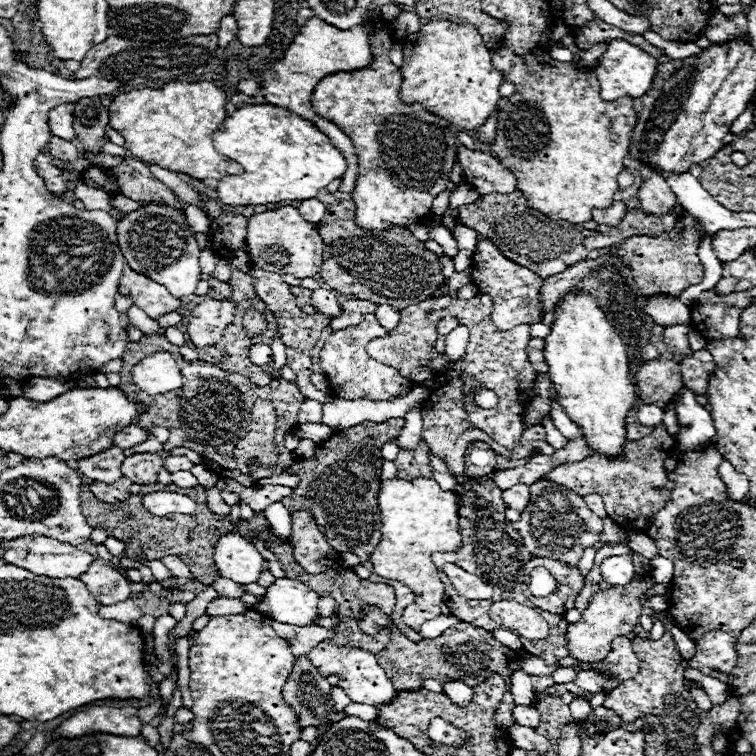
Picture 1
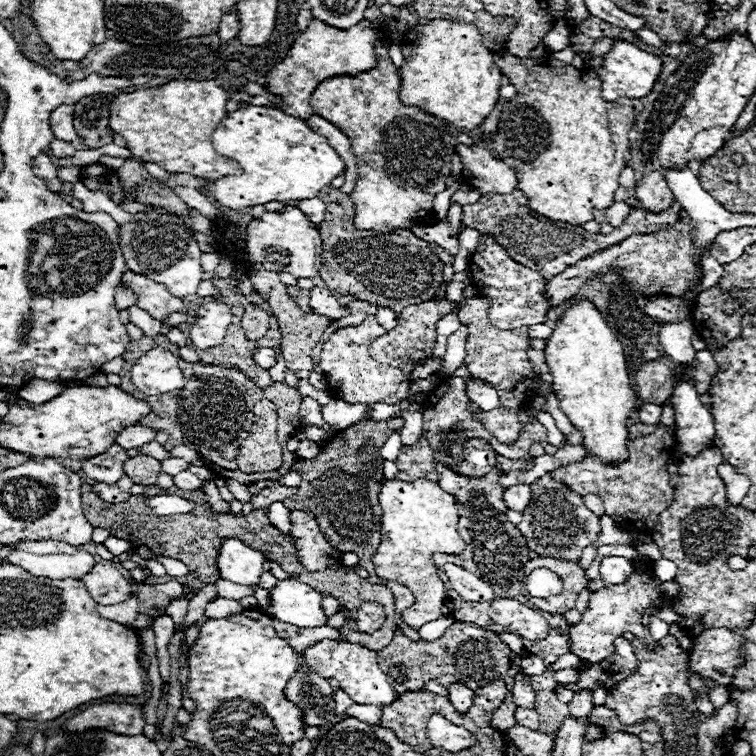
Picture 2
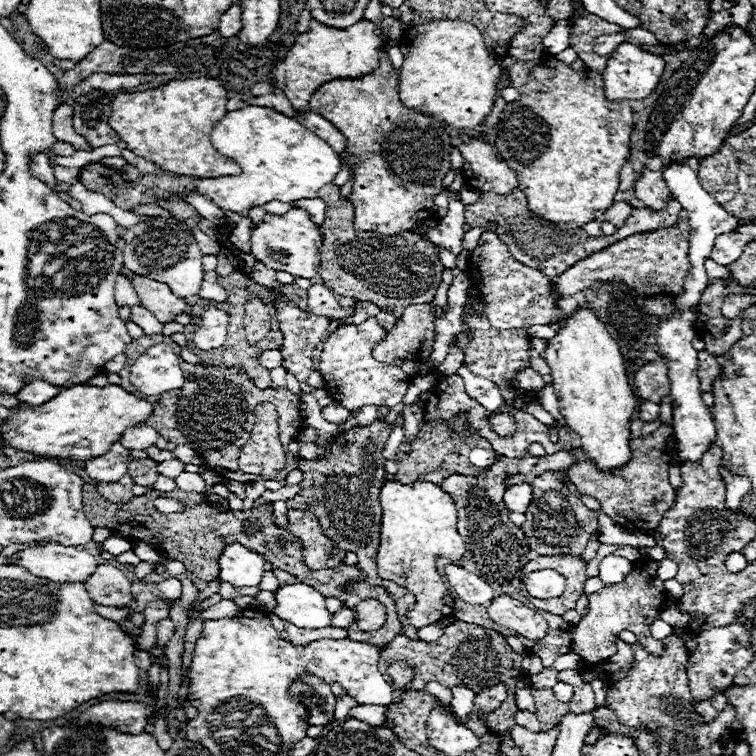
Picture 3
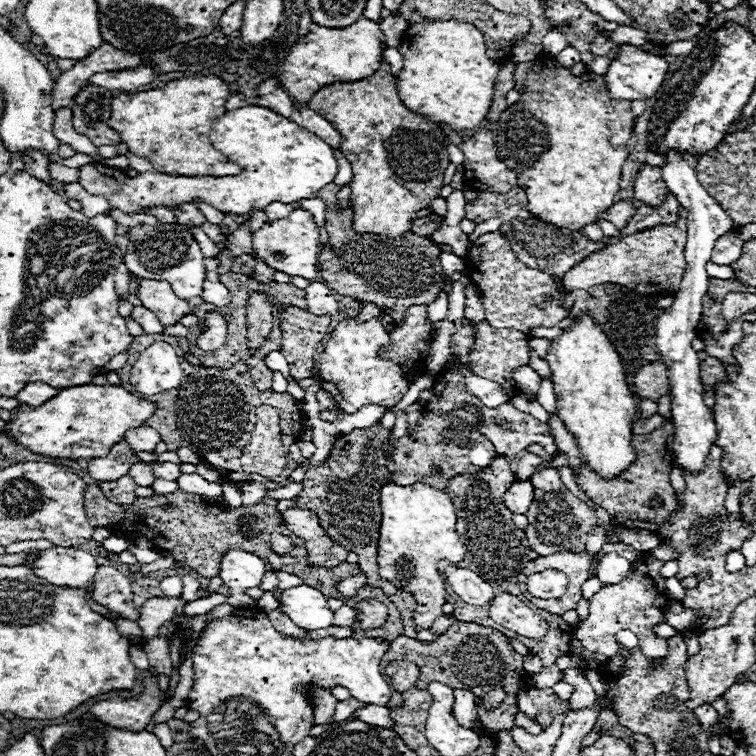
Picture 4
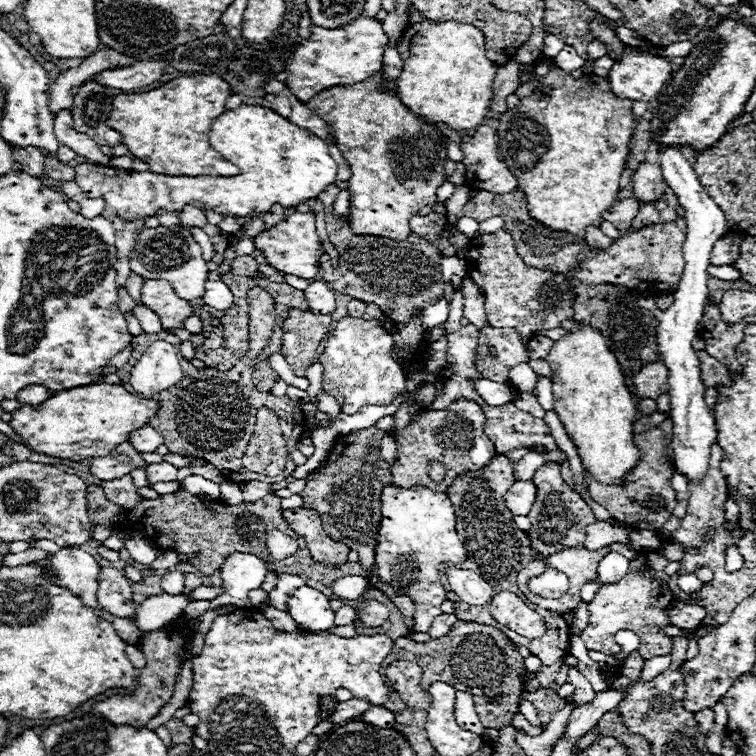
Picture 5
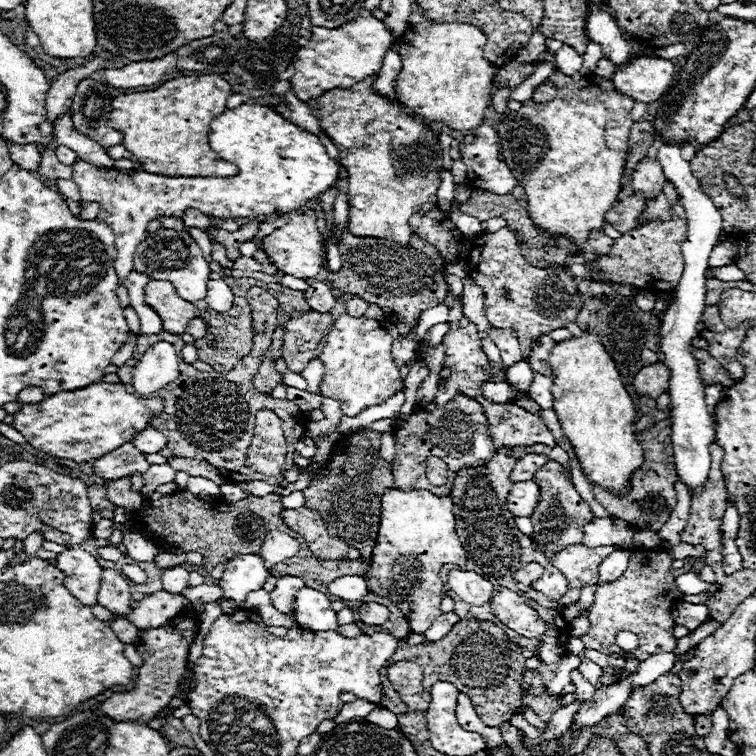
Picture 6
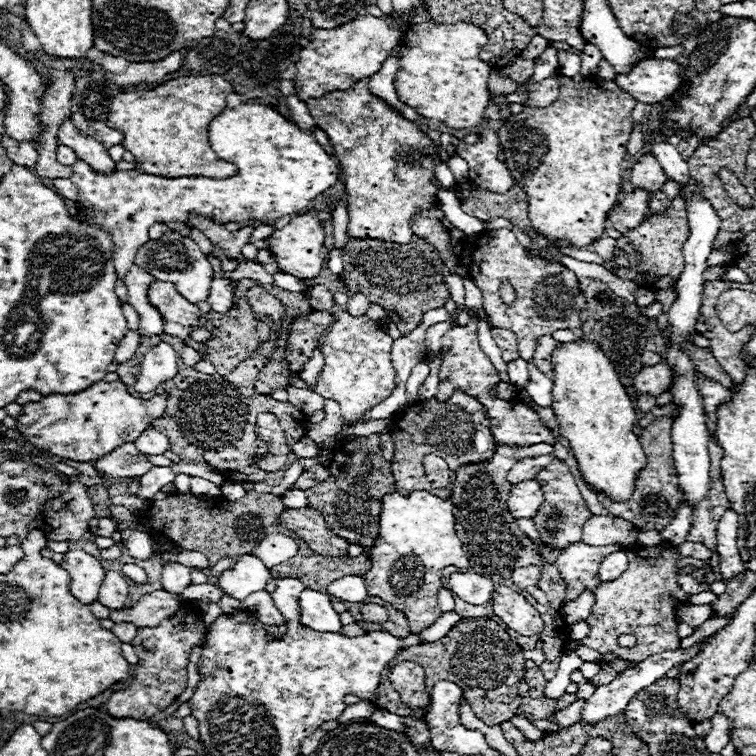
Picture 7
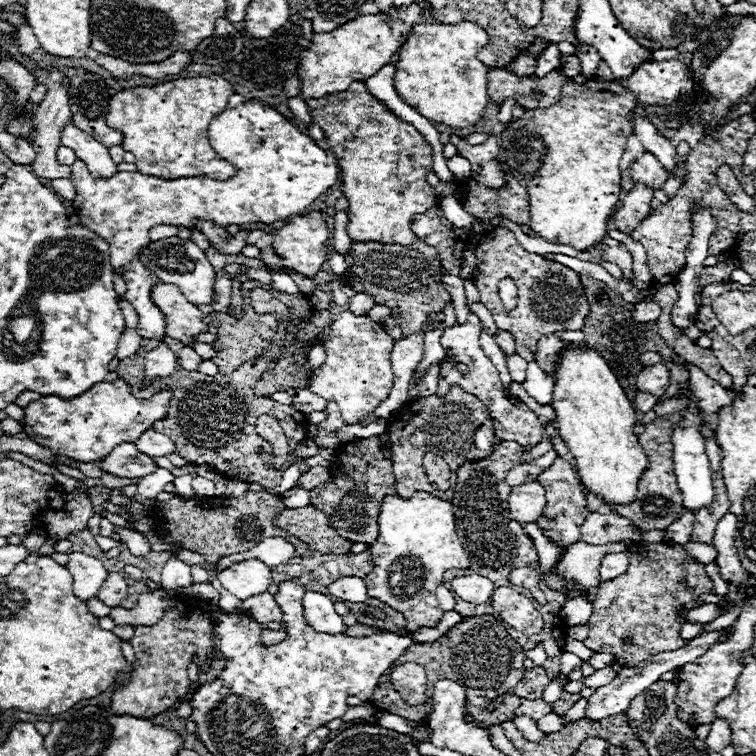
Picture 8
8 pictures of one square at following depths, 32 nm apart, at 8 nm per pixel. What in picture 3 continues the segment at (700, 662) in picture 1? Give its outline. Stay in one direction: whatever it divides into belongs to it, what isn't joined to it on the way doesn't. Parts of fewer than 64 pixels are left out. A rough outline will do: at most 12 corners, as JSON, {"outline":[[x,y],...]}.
{"outline":[[750,626],[706,630],[686,664],[694,702],[750,664]]}

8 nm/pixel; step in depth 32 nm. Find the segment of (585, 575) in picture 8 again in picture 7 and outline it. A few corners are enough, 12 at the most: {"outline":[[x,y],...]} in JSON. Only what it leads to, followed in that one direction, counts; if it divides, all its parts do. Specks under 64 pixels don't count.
{"outline":[[570,544],[554,560],[568,600],[598,586],[598,566],[618,544]]}

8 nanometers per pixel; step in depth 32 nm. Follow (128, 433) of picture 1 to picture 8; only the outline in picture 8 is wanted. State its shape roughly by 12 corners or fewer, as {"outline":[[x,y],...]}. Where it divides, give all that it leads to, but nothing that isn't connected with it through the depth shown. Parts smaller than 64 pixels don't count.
{"outline":[[146,430],[136,442],[146,456],[166,456],[174,444],[162,432]]}

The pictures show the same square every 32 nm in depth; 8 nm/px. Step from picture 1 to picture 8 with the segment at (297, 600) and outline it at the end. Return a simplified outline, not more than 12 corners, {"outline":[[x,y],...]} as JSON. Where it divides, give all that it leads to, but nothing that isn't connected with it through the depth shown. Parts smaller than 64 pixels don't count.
{"outline":[[306,590],[304,622],[326,634],[342,634],[346,624],[326,594]]}

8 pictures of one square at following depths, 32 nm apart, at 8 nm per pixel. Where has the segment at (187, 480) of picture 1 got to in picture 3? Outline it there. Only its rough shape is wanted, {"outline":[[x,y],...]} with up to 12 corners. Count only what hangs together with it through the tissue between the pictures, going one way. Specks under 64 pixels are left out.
{"outline":[[182,472],[174,478],[184,492],[206,492],[198,474]]}

